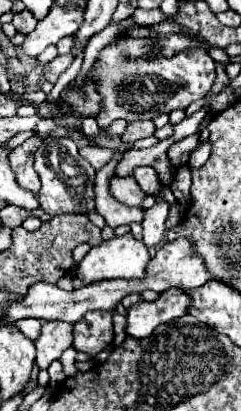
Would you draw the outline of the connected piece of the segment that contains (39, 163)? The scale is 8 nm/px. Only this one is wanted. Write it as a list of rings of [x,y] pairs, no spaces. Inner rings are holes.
[[[46,136],[42,146],[36,150],[34,154],[34,168],[42,180],[42,188],[38,192],[38,202],[40,208],[44,212],[48,212],[50,216],[56,214],[68,214],[68,212],[82,212],[88,214],[90,210],[94,210],[94,200],[92,200],[92,186],[94,186],[94,168],[78,154],[78,146],[74,144],[72,138],[54,138],[54,136]],[[64,158],[70,158],[72,164],[80,170],[80,176],[70,178],[62,172],[60,164]]]

